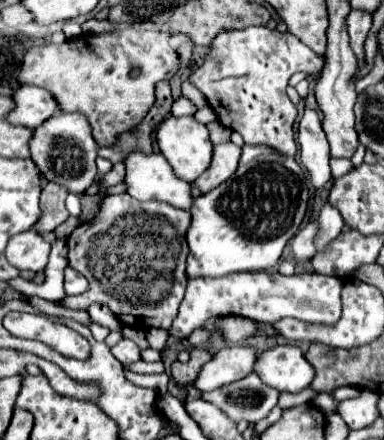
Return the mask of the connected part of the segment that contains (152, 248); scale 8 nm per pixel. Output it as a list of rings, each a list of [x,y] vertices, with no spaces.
[[[115,194],[105,196],[101,202],[99,212],[89,222],[89,228],[75,228],[73,234],[67,238],[69,248],[69,266],[81,272],[89,280],[89,292],[81,295],[66,296],[61,305],[69,309],[87,310],[94,302],[101,302],[111,308],[111,312],[127,326],[139,328],[163,328],[169,330],[177,312],[179,304],[185,294],[187,286],[187,254],[189,246],[185,242],[185,234],[191,222],[191,214],[169,204],[161,202],[139,202],[129,194]]]

